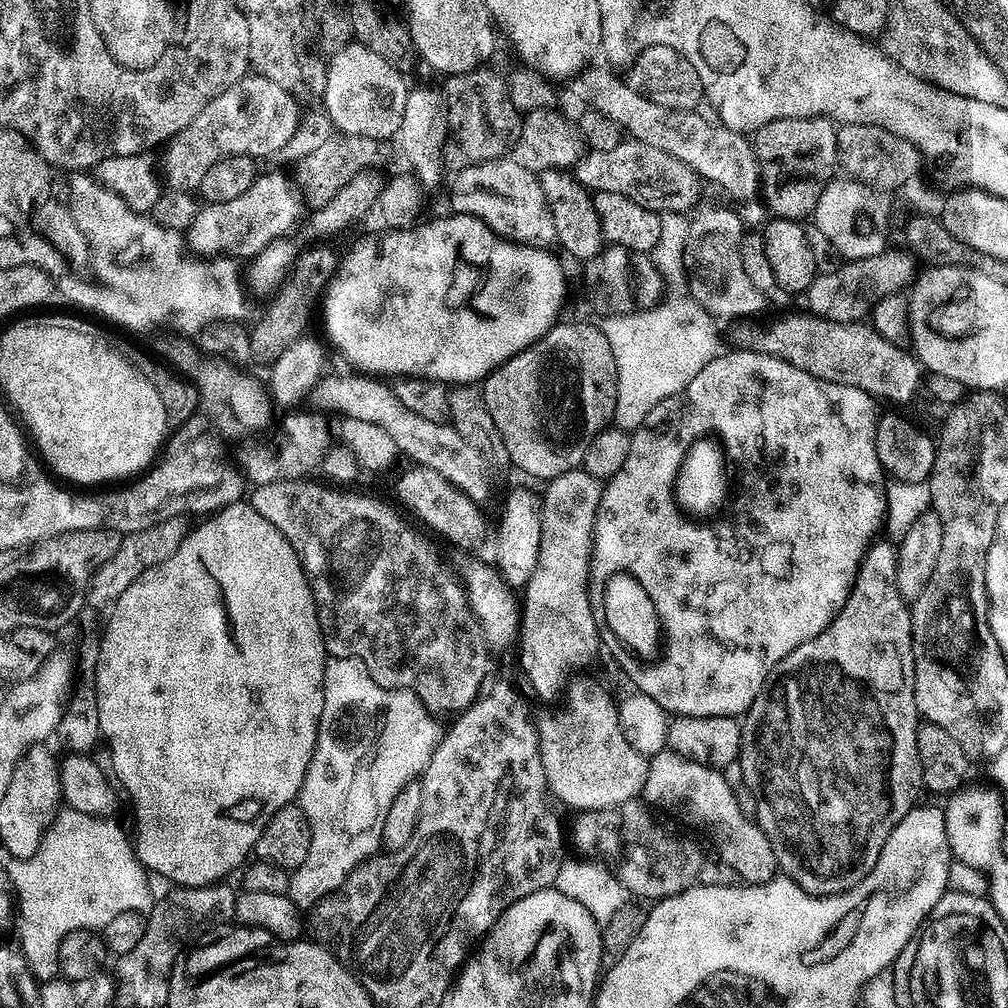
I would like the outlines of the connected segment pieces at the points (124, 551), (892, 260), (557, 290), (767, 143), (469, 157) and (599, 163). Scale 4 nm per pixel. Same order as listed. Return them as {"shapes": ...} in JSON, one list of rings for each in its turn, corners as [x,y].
{"shapes":[[[[172,514],[169,520],[157,519],[148,527],[137,532],[129,532],[121,539],[118,554],[114,554],[114,558],[110,558],[102,567],[92,573],[92,582],[88,585],[86,597],[87,603],[91,607],[93,604],[96,608],[105,607],[104,609],[107,609],[115,604],[116,599],[122,594],[122,590],[126,590],[126,586],[133,584],[146,570],[166,562],[166,558],[170,558],[170,554],[174,554],[174,550],[178,550],[178,546],[185,538],[186,527],[184,528],[183,522],[176,516],[179,515]]],[[[888,250],[868,260],[849,260],[841,263],[837,272],[822,272],[817,275],[816,281],[806,293],[807,311],[821,320],[830,322],[854,324],[863,321],[871,313],[872,305],[876,301],[897,295],[903,289],[900,287],[913,279],[912,264],[914,265],[913,257],[904,250]]],[[[447,214],[441,220],[432,221],[426,228],[417,230],[388,230],[380,241],[362,240],[340,261],[336,276],[328,283],[328,291],[322,297],[323,307],[328,308],[328,334],[337,350],[352,364],[357,364],[364,374],[381,372],[391,378],[423,378],[438,380],[445,386],[476,384],[483,381],[489,372],[514,358],[545,336],[561,319],[560,306],[564,300],[564,272],[550,253],[514,245],[496,237],[480,220],[473,216]]],[[[811,116],[778,118],[755,132],[754,147],[763,178],[762,196],[768,199],[773,217],[803,221],[815,213],[822,190],[838,172],[836,129],[837,125],[829,117]]],[[[481,66],[463,72],[457,76],[448,76],[445,79],[443,99],[446,101],[446,115],[448,122],[448,140],[445,142],[444,160],[445,166],[453,173],[461,172],[464,168],[478,166],[482,162],[491,160],[503,160],[515,144],[522,140],[522,113],[514,106],[514,102],[508,93],[508,81],[502,75],[492,69],[492,66]]],[[[631,138],[621,139],[614,150],[585,151],[574,165],[574,177],[593,194],[626,194],[626,198],[638,202],[638,206],[661,214],[691,213],[700,200],[702,187],[700,177],[690,166],[678,162],[678,158],[666,154],[666,150],[658,150],[658,146]]]]}

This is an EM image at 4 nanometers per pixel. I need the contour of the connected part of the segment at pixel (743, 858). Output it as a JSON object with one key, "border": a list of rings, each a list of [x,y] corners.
{"border":[[[665,750],[648,760],[648,773],[644,783],[642,800],[649,809],[661,808],[672,816],[677,816],[684,824],[705,832],[712,839],[716,847],[715,855],[726,866],[734,866],[734,870],[740,875],[741,881],[760,882],[769,877],[769,874],[777,871],[774,850],[766,838],[766,834],[760,829],[760,825],[749,813],[741,810],[740,803],[736,801],[736,794],[728,785],[728,777],[719,768],[711,768],[705,764],[699,764],[693,760],[687,760],[685,756],[679,756],[677,752]]]}

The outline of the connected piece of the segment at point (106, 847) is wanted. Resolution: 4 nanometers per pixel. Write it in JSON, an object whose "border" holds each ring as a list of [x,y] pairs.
{"border":[[[65,807],[35,855],[26,860],[9,855],[3,859],[18,916],[20,912],[18,946],[41,982],[60,976],[58,950],[70,934],[102,930],[118,914],[152,911],[150,873],[140,865],[129,833],[124,833],[116,818],[91,816]]]}

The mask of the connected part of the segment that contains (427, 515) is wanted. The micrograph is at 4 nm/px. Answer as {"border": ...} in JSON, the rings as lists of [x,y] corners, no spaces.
{"border":[[[421,464],[408,466],[396,480],[396,496],[400,499],[401,509],[409,508],[421,520],[419,523],[425,529],[433,528],[428,530],[435,533],[441,541],[449,540],[456,548],[476,548],[488,532],[484,518],[480,514],[481,507],[466,494],[462,494],[462,490],[446,482],[446,478],[438,474],[438,470],[430,470]]]}

